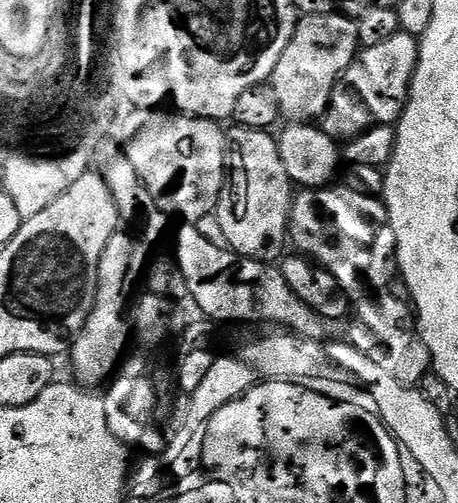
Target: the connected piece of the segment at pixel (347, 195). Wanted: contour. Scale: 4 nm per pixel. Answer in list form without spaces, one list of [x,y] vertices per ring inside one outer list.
[[[333,184],[330,186],[318,186],[315,188],[304,188],[299,191],[292,199],[292,211],[288,216],[288,236],[291,245],[296,245],[303,257],[313,261],[317,266],[320,266],[326,272],[330,272],[330,276],[334,276],[334,280],[338,283],[341,291],[345,295],[364,296],[369,292],[384,292],[389,289],[388,286],[392,282],[392,277],[395,279],[398,274],[398,267],[396,265],[396,237],[394,236],[394,228],[388,219],[388,209],[384,207],[383,201],[379,197],[363,194],[357,190],[351,190],[350,187],[343,184]]]

